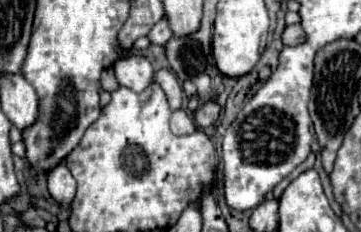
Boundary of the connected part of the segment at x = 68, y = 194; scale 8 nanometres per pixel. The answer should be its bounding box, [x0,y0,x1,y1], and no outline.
[48,163,76,205]

